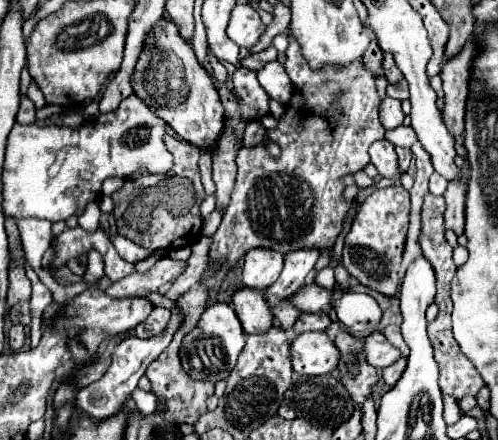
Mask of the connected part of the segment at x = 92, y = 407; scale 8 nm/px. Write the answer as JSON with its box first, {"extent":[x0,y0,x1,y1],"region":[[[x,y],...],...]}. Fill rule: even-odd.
{"extent":[76,311,184,419],"region":[[[172,311],[172,319],[170,319],[168,327],[166,327],[160,335],[154,335],[152,339],[128,337],[128,339],[124,339],[120,345],[116,345],[114,355],[112,355],[112,363],[110,363],[108,371],[104,373],[104,377],[98,379],[96,383],[90,383],[88,387],[84,387],[84,389],[78,393],[78,401],[76,401],[78,411],[80,411],[80,413],[88,413],[88,415],[92,415],[94,419],[104,419],[104,417],[110,417],[110,415],[118,413],[118,409],[126,403],[126,399],[128,399],[128,397],[132,395],[132,391],[136,389],[138,379],[144,375],[146,367],[168,347],[168,343],[172,341],[172,335],[174,335],[176,329],[182,325],[182,321],[184,321],[184,315]]]}

